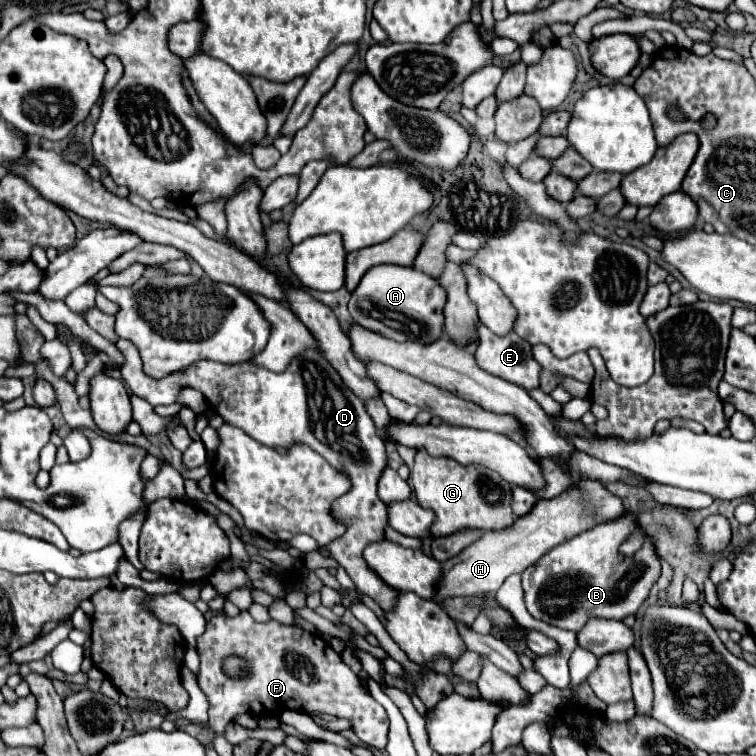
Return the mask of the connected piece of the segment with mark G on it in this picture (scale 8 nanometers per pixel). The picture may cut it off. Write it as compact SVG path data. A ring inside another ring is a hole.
M416 452L414 468L410 472L410 482L416 494L416 500L422 508L430 508L436 514L436 522L432 524L432 536L448 536L464 526L482 528L482 530L502 530L510 526L516 516L510 508L512 500L512 484L496 476L496 472L472 464L462 466L456 460L448 458L432 458L428 452Z

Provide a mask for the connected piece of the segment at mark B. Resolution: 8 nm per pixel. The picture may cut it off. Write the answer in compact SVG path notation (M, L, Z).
M626 512L614 520L602 522L544 554L534 566L522 572L522 588L528 612L552 626L578 632L592 618L624 620L644 604L652 584L658 580L662 564L650 534L644 532L644 544L632 556L620 552L620 544L634 530L642 530L636 516Z

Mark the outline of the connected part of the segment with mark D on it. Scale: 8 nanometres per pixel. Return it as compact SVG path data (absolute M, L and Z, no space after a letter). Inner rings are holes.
M122 338L116 342L116 346L126 356L126 364L120 368L120 372L128 390L148 400L152 406L174 404L182 386L196 388L206 396L212 410L216 410L228 424L242 428L258 442L266 446L286 448L292 444L308 444L312 450L324 456L324 460L328 460L332 468L344 472L350 478L352 488L346 492L346 496L340 496L332 504L332 518L344 524L346 532L342 538L326 544L324 550L330 554L330 558L336 560L338 566L346 570L358 592L370 596L384 612L392 612L398 592L392 586L384 584L380 576L376 576L376 572L368 568L362 556L368 544L386 538L384 530L388 526L388 506L378 498L378 480L388 466L386 448L376 434L366 406L346 388L340 374L322 354L306 352L304 356L292 360L292 364L280 374L264 370L250 362L228 366L212 360L198 360L184 372L152 380L144 374L142 360L130 340Z

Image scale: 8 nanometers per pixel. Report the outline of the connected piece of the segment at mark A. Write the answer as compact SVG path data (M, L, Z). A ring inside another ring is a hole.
M374 266L362 276L360 284L352 292L348 310L352 318L368 330L380 332L392 340L422 342L430 344L444 334L444 314L446 292L436 282L436 278L426 276L414 268L406 266Z

